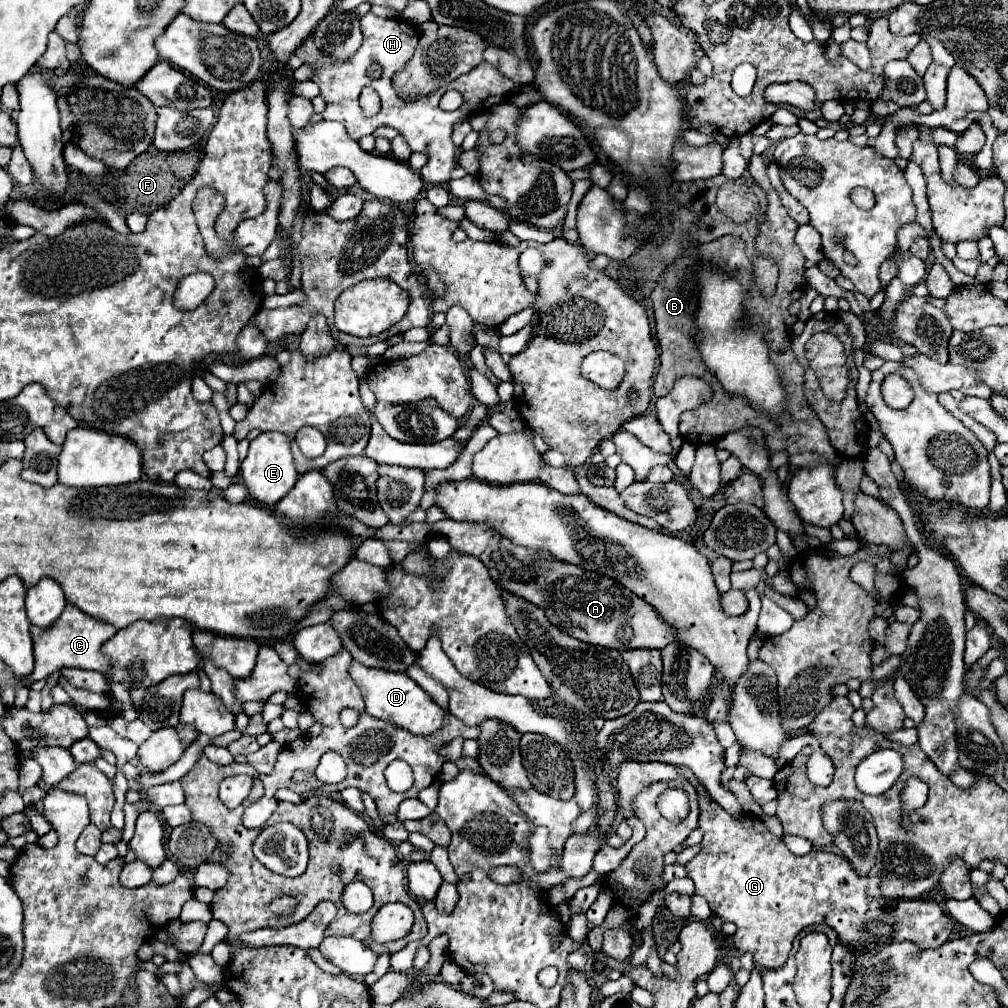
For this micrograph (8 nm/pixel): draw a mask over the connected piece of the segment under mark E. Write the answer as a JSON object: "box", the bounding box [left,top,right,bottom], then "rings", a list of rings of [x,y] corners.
{"box":[241,433,297,507],"rings":[[[261,433],[257,439],[253,439],[249,445],[249,455],[241,461],[241,477],[251,499],[267,507],[273,507],[283,495],[287,495],[287,491],[291,491],[297,481],[297,471],[287,437],[283,433]]]}

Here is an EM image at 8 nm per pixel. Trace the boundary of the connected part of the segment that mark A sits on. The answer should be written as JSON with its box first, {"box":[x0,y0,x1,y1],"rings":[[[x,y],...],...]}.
{"box":[375,519,675,651],"rings":[[[443,519],[433,525],[413,523],[407,527],[397,527],[389,523],[377,529],[375,537],[383,541],[401,539],[411,543],[415,541],[423,543],[423,537],[429,537],[433,533],[443,533],[453,549],[479,557],[487,565],[495,585],[499,585],[509,593],[515,593],[517,597],[531,601],[533,605],[543,607],[549,621],[555,627],[563,629],[565,633],[569,633],[579,641],[617,651],[639,649],[639,647],[663,649],[665,645],[675,641],[675,633],[661,617],[657,617],[655,609],[651,609],[651,605],[635,597],[635,593],[631,593],[617,581],[587,571],[579,565],[569,565],[565,561],[559,561],[547,549],[519,547],[511,543],[507,537],[499,535],[495,529],[489,529],[487,525],[467,523],[467,521],[457,523],[453,519]]]}

